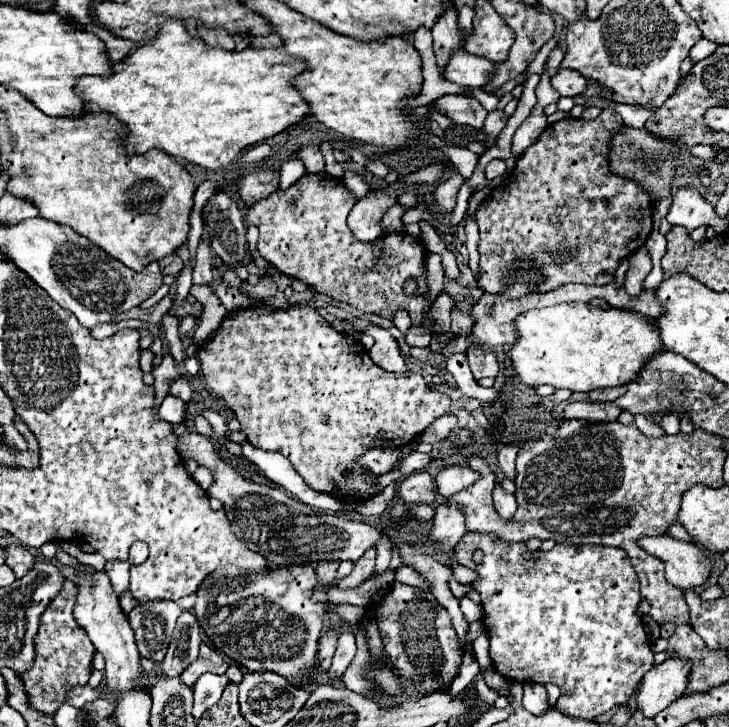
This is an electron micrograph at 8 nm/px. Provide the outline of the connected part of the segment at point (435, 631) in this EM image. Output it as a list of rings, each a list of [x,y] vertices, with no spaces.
[[[395,583],[391,591],[369,609],[379,625],[385,655],[401,677],[405,691],[433,693],[437,689],[449,689],[459,671],[463,649],[445,607],[441,607],[429,591]]]

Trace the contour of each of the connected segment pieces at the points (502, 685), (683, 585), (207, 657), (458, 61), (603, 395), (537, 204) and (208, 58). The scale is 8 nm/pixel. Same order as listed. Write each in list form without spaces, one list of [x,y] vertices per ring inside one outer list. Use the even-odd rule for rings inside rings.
[[[489,667],[489,669],[481,669],[481,675],[483,675],[485,683],[489,685],[489,689],[497,691],[499,695],[501,695],[501,693],[509,693],[509,689],[507,689],[507,679],[501,677],[493,667]]]
[[[671,535],[643,537],[637,541],[641,549],[655,555],[667,565],[667,581],[681,591],[695,589],[703,585],[711,575],[711,559],[695,545],[673,539]]]
[[[203,643],[199,657],[181,673],[181,681],[183,681],[183,685],[193,687],[203,673],[223,675],[227,669],[229,669],[229,659]]]
[[[463,49],[453,53],[453,57],[445,69],[447,81],[453,81],[453,83],[459,83],[465,87],[483,87],[491,81],[493,73],[495,73],[493,61],[489,61],[485,57],[469,55]]]
[[[625,385],[621,387],[613,387],[613,389],[601,389],[601,391],[591,391],[589,393],[589,399],[591,401],[601,401],[601,403],[609,403],[609,401],[615,401],[617,397],[621,397],[623,393],[627,391]]]
[[[603,109],[593,121],[567,117],[549,125],[539,139],[519,155],[515,169],[491,191],[491,197],[487,197],[475,213],[481,231],[479,287],[487,293],[503,293],[511,285],[511,273],[521,271],[521,267],[515,265],[517,261],[529,261],[533,269],[541,269],[547,291],[567,283],[605,285],[613,281],[619,263],[643,247],[643,239],[647,241],[653,229],[651,195],[637,181],[611,173],[609,141],[623,127],[621,115],[613,109]],[[563,253],[569,253],[569,257],[557,263]]]
[[[169,19],[169,21],[161,21],[159,23],[159,35],[153,39],[153,43],[149,45],[143,45],[139,47],[137,51],[133,51],[125,61],[121,63],[115,63],[113,65],[113,75],[103,79],[103,77],[81,77],[79,79],[79,85],[77,85],[77,93],[81,93],[81,97],[93,107],[93,109],[101,109],[101,111],[107,111],[111,115],[115,115],[119,121],[123,121],[127,127],[129,127],[129,137],[127,137],[127,151],[129,153],[147,153],[149,149],[163,149],[167,155],[171,157],[179,157],[179,159],[185,159],[189,163],[195,163],[195,165],[201,165],[205,169],[223,169],[225,165],[233,163],[241,151],[245,147],[251,147],[251,145],[257,145],[281,131],[285,131],[287,127],[291,125],[297,125],[303,121],[303,117],[309,115],[309,105],[307,101],[301,97],[299,89],[293,85],[295,77],[301,75],[303,71],[307,69],[305,61],[301,61],[301,57],[293,57],[289,53],[285,53],[283,49],[255,49],[255,47],[247,47],[243,51],[227,51],[223,47],[211,47],[207,45],[203,39],[195,39],[183,21],[179,19]]]

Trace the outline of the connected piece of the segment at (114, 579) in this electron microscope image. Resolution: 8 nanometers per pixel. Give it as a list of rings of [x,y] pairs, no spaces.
[[[119,559],[107,561],[105,563],[105,573],[109,575],[111,585],[113,585],[117,595],[129,589],[129,563],[127,561],[119,561]]]

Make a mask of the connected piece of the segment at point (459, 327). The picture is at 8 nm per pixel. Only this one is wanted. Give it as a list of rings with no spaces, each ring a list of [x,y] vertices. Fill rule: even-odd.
[[[457,308],[452,310],[451,320],[450,329],[453,332],[453,337],[459,337],[461,333],[465,333],[465,329],[469,329],[469,325],[474,325],[470,312],[463,312]]]

